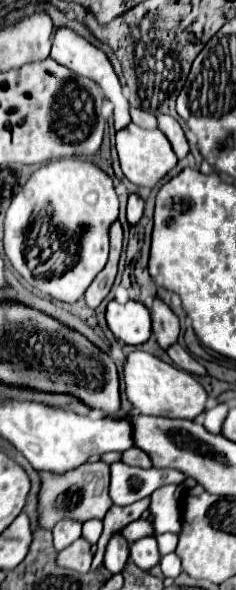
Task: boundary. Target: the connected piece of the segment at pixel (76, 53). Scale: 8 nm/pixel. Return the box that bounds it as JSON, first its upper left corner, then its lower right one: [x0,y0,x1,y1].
[50,28,132,130]

